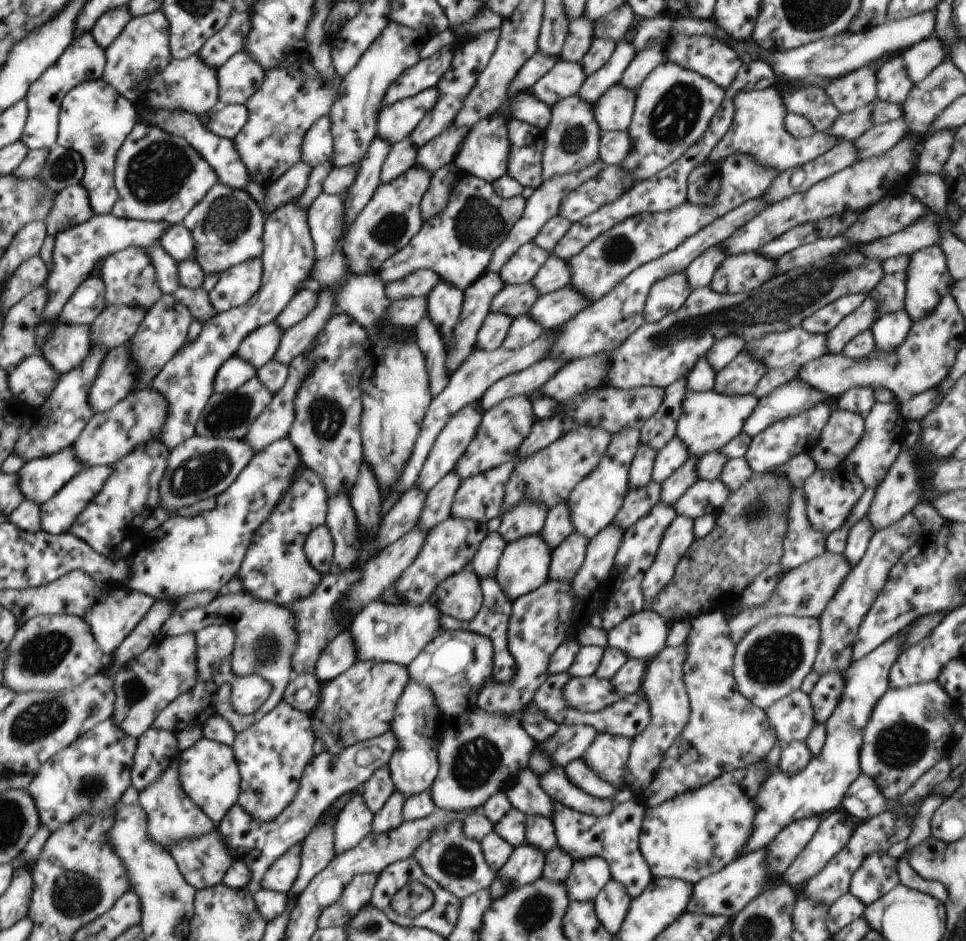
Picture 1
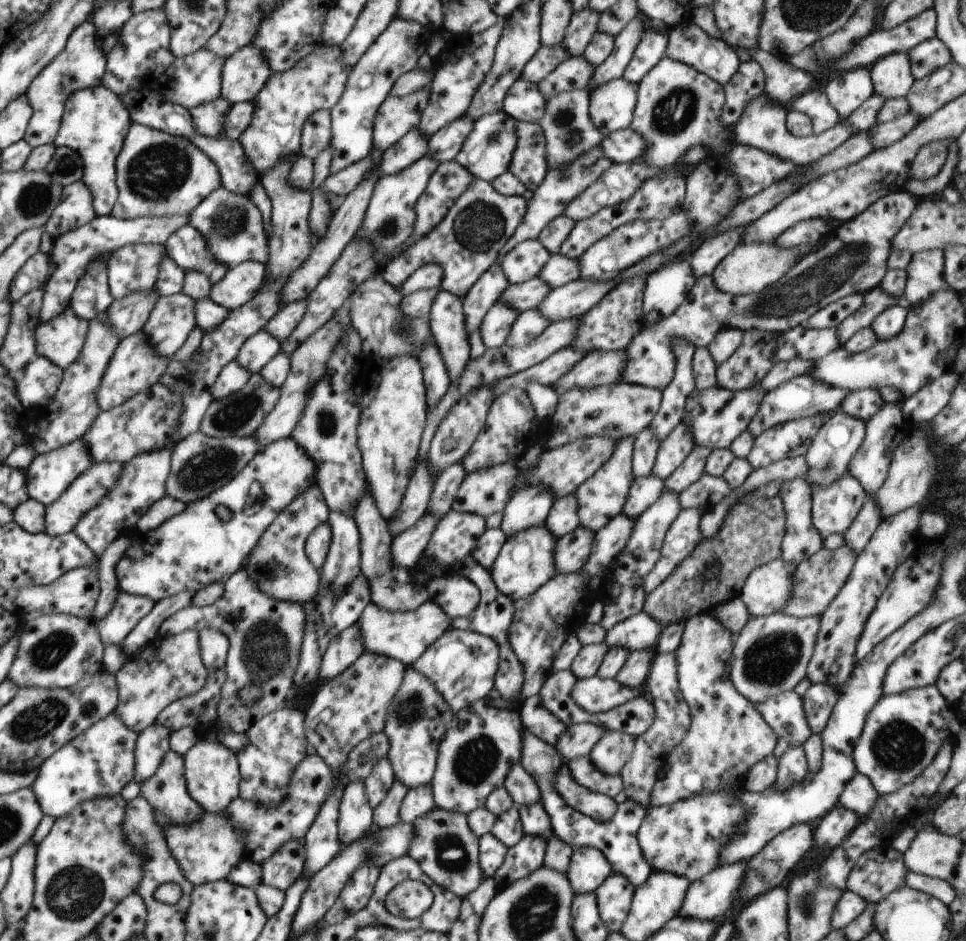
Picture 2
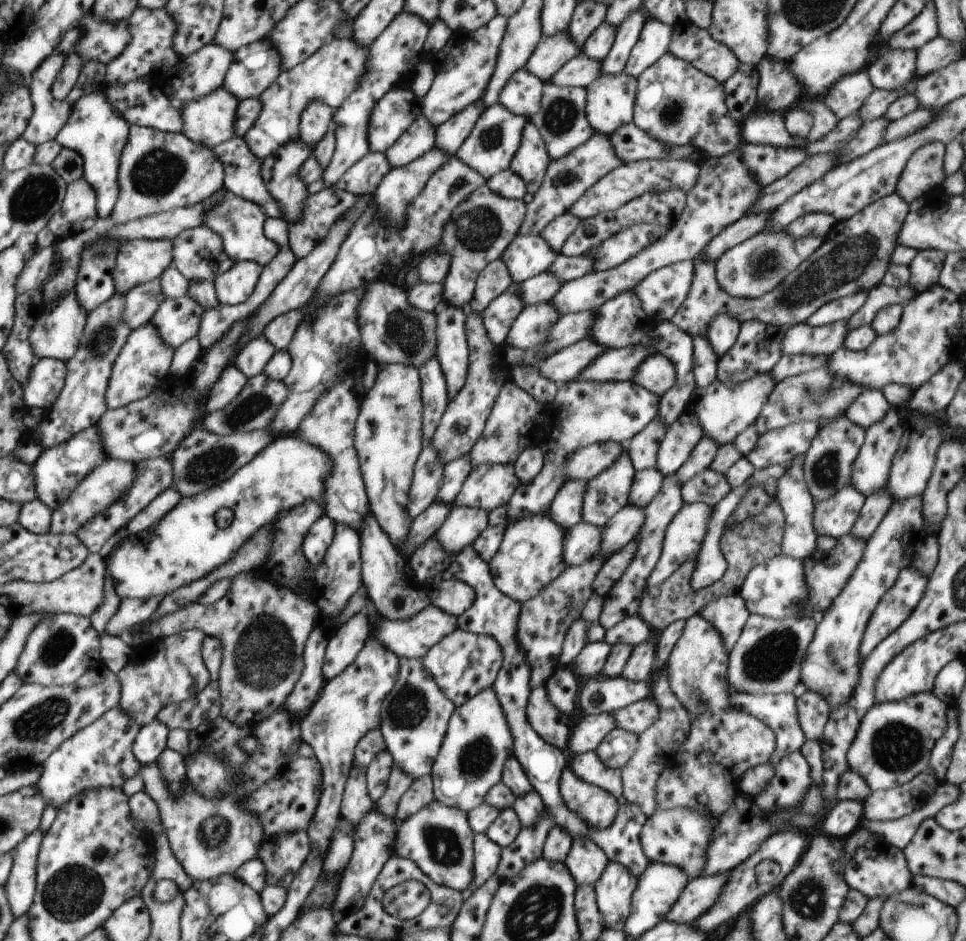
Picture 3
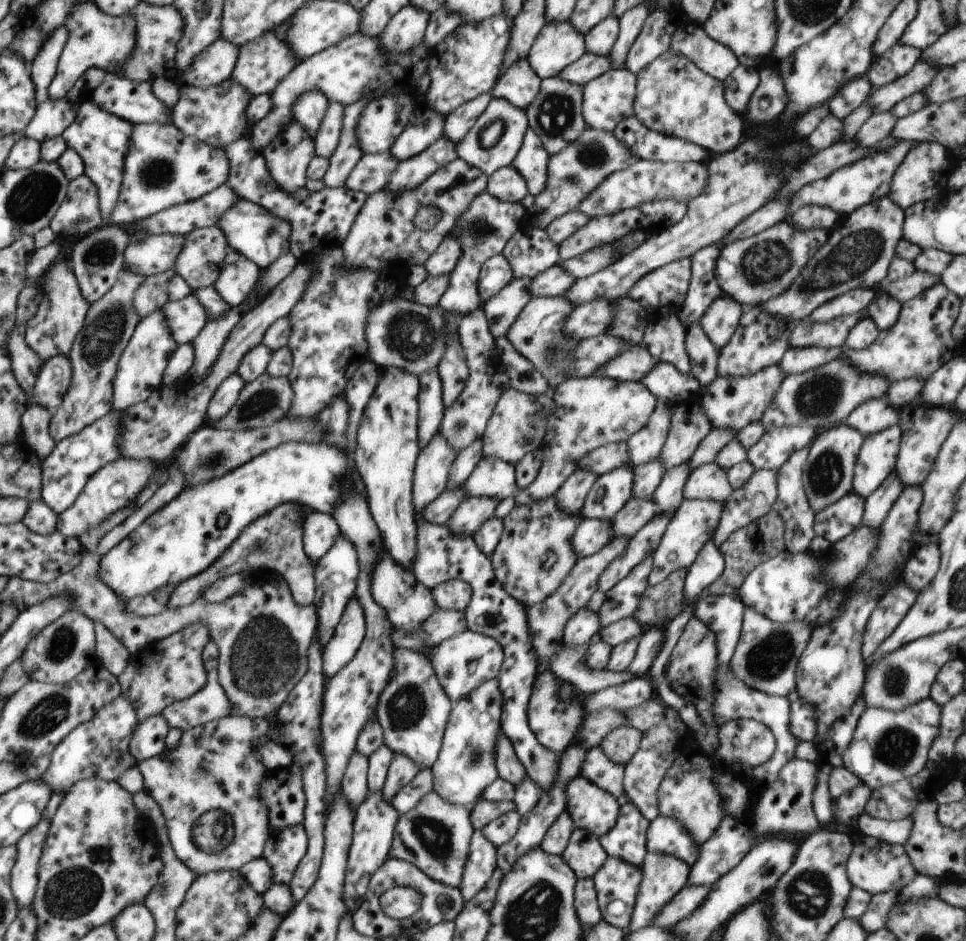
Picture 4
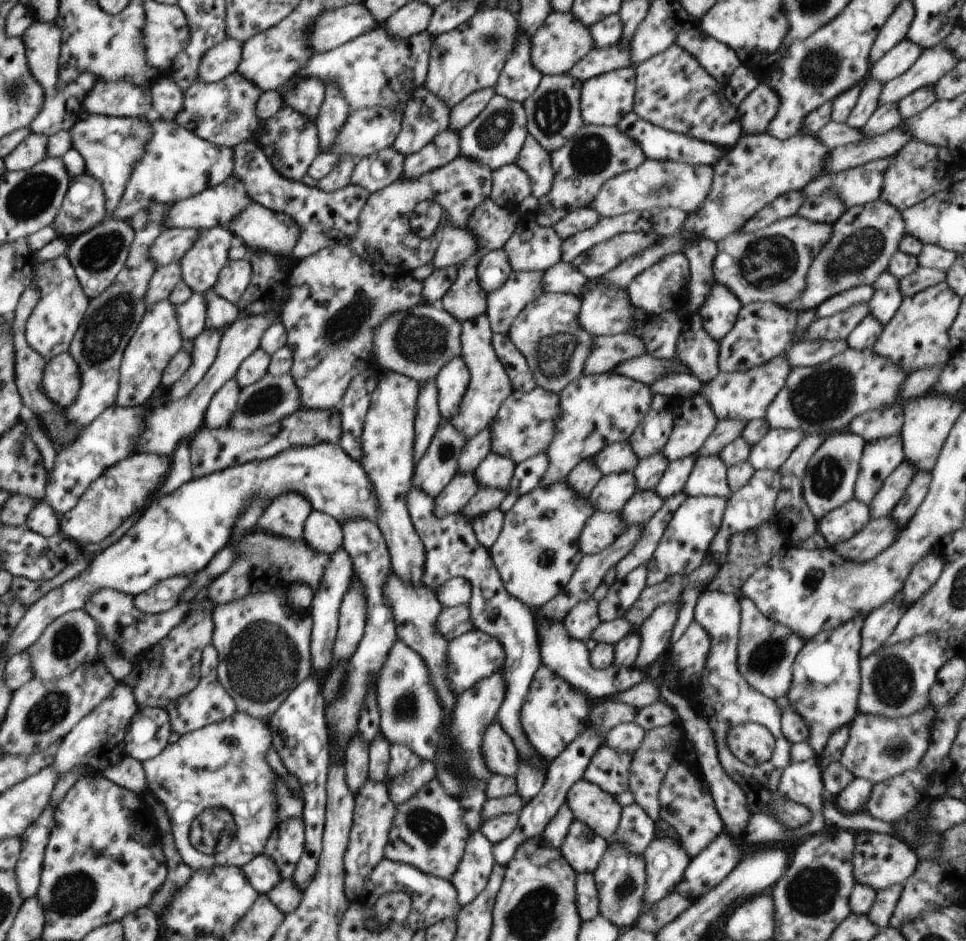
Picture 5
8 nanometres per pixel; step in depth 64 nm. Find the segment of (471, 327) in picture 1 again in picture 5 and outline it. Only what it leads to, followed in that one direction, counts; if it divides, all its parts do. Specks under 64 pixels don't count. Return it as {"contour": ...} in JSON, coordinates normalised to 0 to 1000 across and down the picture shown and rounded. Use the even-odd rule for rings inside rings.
{"contour":[[[519,265],[503,270],[496,279],[494,289],[497,305],[505,312],[522,302],[530,287],[525,271]]]}

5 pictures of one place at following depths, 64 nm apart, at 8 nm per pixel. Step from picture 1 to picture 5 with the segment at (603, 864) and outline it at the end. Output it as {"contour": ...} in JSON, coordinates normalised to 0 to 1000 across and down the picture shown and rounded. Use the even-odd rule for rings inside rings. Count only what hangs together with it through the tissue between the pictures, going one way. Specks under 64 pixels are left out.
{"contour":[[[594,871],[580,905],[597,929],[614,928],[629,901],[629,895],[617,887],[609,878]]]}

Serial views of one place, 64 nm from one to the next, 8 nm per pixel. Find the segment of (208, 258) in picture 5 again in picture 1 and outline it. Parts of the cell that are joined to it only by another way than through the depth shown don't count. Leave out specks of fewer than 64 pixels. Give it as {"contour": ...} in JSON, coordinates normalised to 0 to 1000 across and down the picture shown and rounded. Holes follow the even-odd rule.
{"contour":[[[188,237],[176,240],[174,247],[170,247],[170,251],[166,253],[166,260],[184,281],[190,276],[205,278],[199,247]]]}

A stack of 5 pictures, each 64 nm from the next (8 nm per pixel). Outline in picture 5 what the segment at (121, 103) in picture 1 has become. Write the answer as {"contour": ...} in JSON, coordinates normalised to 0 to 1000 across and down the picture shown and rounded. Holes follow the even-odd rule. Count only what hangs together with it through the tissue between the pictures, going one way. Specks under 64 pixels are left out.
{"contour":[[[87,113],[79,131],[72,136],[75,156],[85,166],[88,184],[104,193],[109,209],[109,225],[116,231],[120,224],[139,174],[148,166],[150,151],[156,146],[153,128],[116,124],[92,120]]]}

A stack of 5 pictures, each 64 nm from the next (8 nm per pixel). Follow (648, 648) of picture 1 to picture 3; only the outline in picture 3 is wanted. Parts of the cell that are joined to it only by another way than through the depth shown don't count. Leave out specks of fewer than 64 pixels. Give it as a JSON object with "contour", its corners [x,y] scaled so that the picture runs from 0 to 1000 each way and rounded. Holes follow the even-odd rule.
{"contour":[[[658,654],[646,657],[638,665],[626,670],[625,681],[633,688],[644,683],[660,685],[671,678],[678,678],[678,675],[680,673],[677,672],[676,667],[673,667],[663,655]]]}

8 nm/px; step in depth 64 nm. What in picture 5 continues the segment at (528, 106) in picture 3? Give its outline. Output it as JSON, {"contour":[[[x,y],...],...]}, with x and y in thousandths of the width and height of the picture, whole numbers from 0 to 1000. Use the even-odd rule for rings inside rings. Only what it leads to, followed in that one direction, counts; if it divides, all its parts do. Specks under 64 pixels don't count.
{"contour":[[[536,32],[533,53],[519,75],[512,101],[531,108],[542,109],[554,100],[562,80],[550,68],[550,45],[541,33]]]}

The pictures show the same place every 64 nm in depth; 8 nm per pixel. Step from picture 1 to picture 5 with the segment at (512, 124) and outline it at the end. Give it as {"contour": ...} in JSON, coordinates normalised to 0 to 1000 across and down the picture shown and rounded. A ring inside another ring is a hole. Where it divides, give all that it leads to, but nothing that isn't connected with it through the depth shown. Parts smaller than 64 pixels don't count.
{"contour":[[[551,141],[547,142],[532,173],[547,187],[550,206],[553,209],[559,211],[570,202],[572,196],[570,164],[557,152]]]}

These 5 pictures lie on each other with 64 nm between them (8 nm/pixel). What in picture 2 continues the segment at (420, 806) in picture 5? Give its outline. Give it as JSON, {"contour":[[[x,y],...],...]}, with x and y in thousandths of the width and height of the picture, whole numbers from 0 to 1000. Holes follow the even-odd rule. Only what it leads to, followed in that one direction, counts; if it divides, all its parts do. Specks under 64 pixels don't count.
{"contour":[[[450,857],[427,876],[429,891],[420,903],[420,910],[431,914],[445,935],[470,948],[477,955],[491,948],[501,937],[501,929],[495,918],[495,889],[487,882],[482,866]]]}

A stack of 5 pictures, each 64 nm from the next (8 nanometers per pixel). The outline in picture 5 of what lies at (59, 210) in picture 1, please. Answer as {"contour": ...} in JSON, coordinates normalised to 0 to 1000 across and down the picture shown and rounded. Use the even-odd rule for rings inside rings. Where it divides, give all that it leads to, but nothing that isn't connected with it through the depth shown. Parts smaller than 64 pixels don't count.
{"contour":[[[89,184],[77,189],[54,240],[60,251],[87,250],[112,232],[109,209],[101,191]]]}

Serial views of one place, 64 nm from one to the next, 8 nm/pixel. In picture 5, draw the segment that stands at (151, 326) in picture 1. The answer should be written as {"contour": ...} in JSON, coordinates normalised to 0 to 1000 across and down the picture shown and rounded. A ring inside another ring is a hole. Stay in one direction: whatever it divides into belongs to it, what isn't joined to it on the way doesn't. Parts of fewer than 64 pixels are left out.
{"contour":[[[200,311],[189,323],[181,325],[188,361],[203,360],[214,350],[214,322],[210,312]]]}

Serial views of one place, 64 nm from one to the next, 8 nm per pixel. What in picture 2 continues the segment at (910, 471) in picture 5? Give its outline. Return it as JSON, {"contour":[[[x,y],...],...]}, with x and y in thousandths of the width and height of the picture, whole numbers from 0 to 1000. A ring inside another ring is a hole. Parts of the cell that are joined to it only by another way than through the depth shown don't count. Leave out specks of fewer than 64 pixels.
{"contour":[[[899,527],[880,561],[874,567],[878,582],[888,590],[892,588],[894,580],[901,576],[903,569],[911,559],[912,553],[911,540],[907,538],[905,527]]]}

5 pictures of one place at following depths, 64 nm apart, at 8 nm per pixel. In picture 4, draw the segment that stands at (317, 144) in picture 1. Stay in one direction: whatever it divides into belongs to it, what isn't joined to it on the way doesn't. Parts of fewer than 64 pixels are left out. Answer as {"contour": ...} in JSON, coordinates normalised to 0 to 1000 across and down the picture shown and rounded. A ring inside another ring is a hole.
{"contour":[[[330,97],[316,99],[306,108],[303,116],[305,128],[323,148],[326,148],[332,136],[340,113],[339,105]]]}

